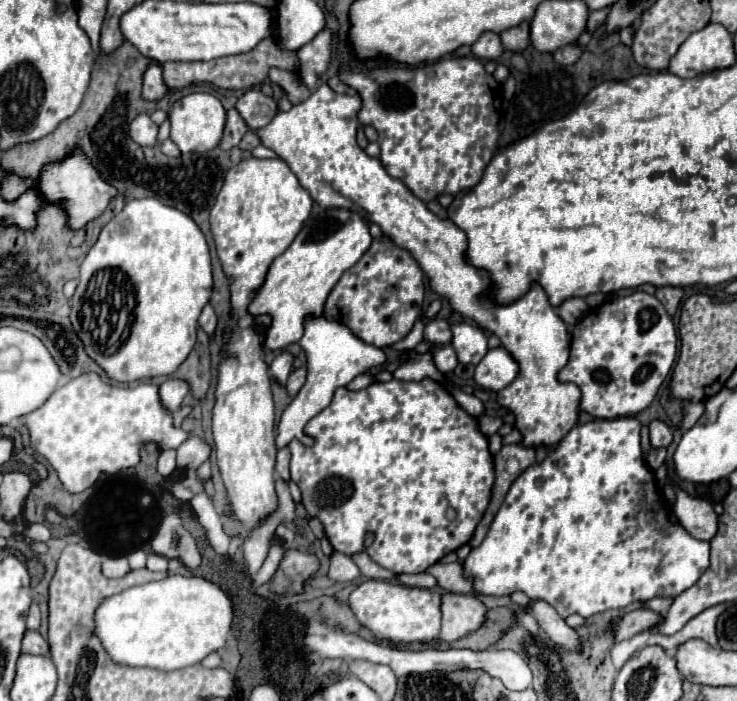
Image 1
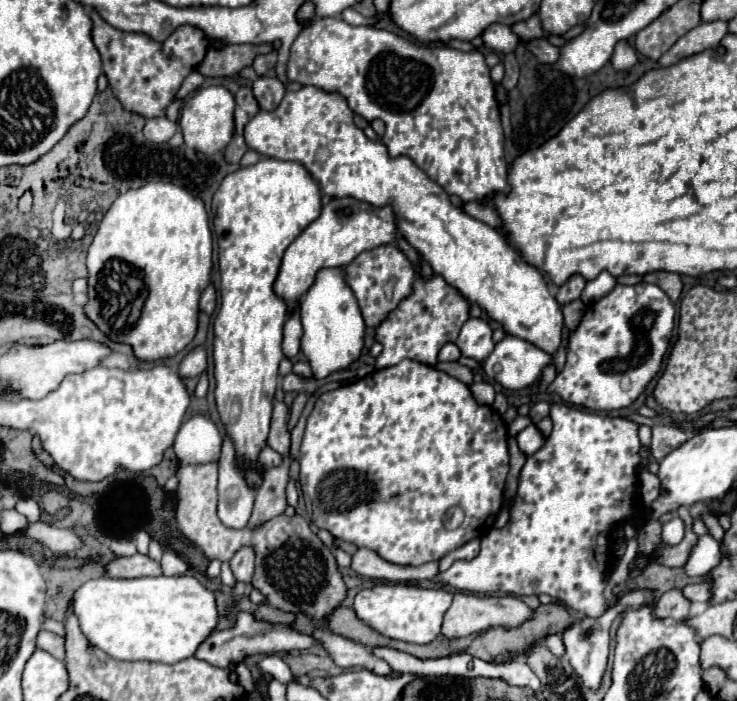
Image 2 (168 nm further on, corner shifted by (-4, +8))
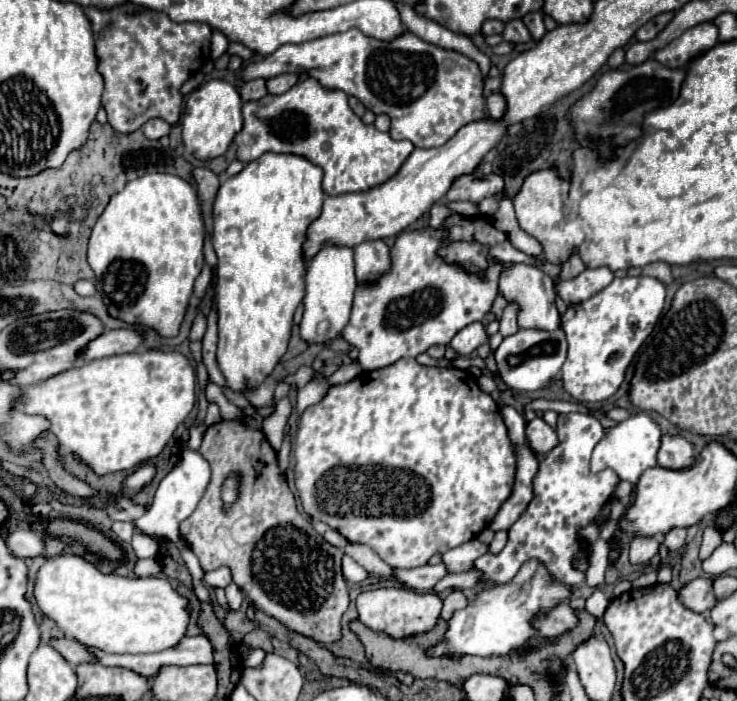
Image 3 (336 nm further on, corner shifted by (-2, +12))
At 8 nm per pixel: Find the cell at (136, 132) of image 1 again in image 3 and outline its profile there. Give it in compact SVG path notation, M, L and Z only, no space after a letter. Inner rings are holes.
M152 118L152 120L148 120L148 122L144 124L142 132L144 132L144 136L150 138L150 140L160 140L162 136L166 136L166 134L170 132L170 124L164 122L164 120L160 120L160 118Z

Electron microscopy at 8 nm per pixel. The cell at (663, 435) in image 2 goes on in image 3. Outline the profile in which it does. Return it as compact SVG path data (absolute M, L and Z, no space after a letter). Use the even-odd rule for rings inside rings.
M664 434L662 446L658 452L658 466L670 468L670 470L682 470L682 468L694 466L696 462L698 462L696 452L686 438Z

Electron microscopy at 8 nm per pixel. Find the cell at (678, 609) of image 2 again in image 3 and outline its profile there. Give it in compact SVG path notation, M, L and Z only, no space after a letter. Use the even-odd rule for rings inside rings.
M696 578L696 580L688 582L680 590L680 598L682 598L684 606L688 606L694 612L708 612L718 602L718 598L714 596L714 590L712 590L712 580L708 580L708 578Z

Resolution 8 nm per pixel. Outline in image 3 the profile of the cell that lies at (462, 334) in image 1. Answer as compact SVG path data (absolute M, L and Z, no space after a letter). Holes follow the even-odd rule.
M472 322L468 324L466 328L462 328L450 342L450 346L462 354L462 356L468 356L472 354L480 344L486 344L488 342L488 336L486 336L486 330L480 322Z

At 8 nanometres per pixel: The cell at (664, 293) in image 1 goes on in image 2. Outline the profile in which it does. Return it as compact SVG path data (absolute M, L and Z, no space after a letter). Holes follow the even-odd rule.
M654 272L654 274L646 276L646 282L652 282L656 286L660 286L668 294L668 298L672 302L676 302L680 298L682 280L680 280L678 274L672 274L672 272Z

